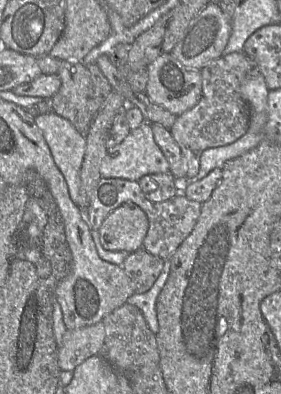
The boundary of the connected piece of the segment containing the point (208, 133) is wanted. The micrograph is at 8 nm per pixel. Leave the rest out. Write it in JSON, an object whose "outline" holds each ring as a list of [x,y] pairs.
{"outline":[[[242,52],[222,55],[200,69],[202,94],[198,103],[177,116],[170,129],[186,160],[186,177],[193,179],[200,167],[204,150],[217,148],[235,142],[249,127],[251,112],[241,94],[241,84],[247,78],[247,56]]]}

